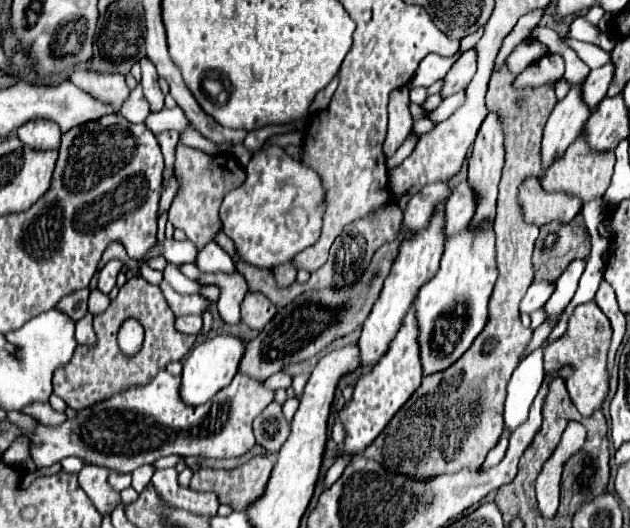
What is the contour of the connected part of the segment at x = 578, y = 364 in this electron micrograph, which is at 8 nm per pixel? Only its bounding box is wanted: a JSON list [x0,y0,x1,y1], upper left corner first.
[544,302,611,416]

